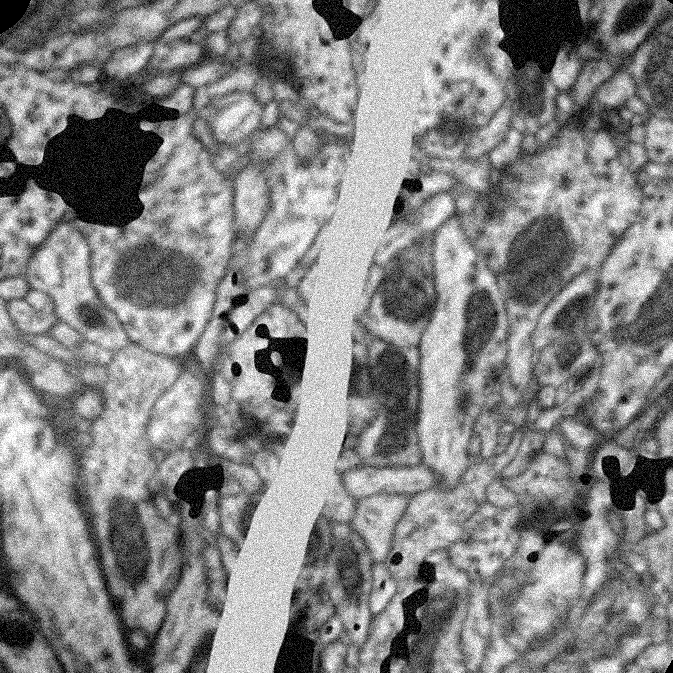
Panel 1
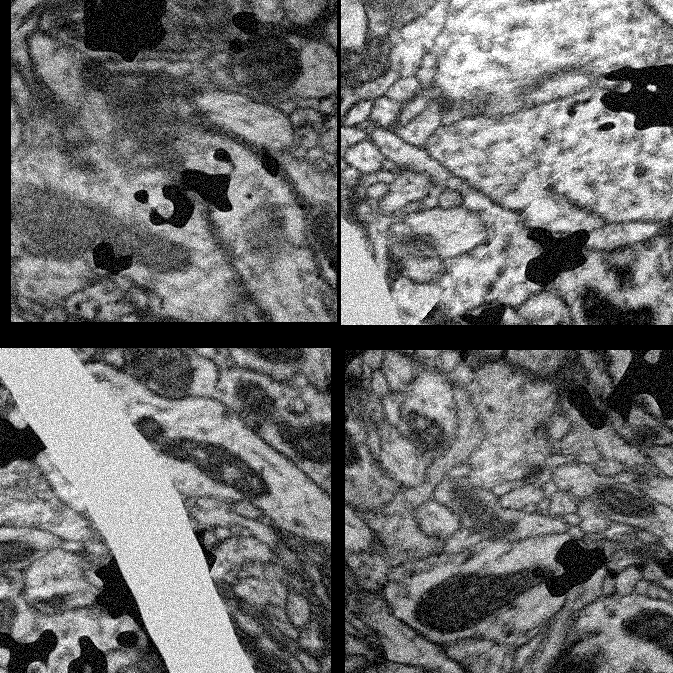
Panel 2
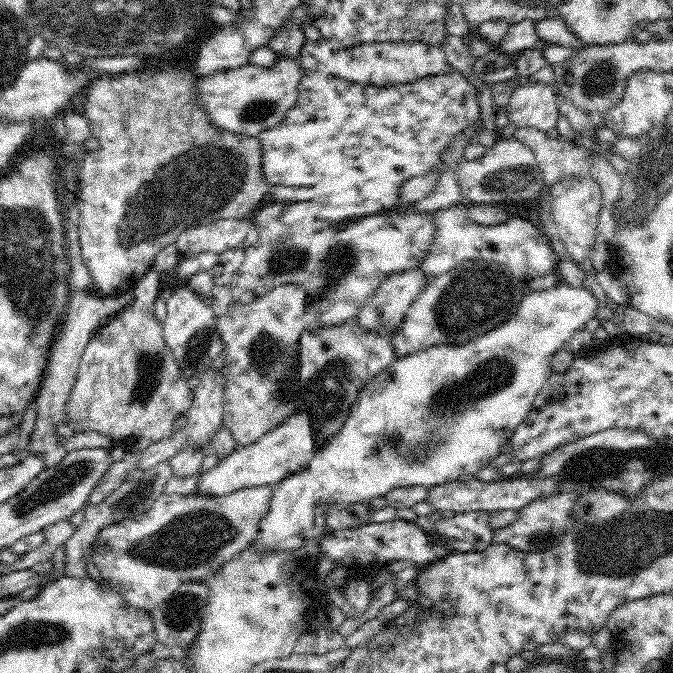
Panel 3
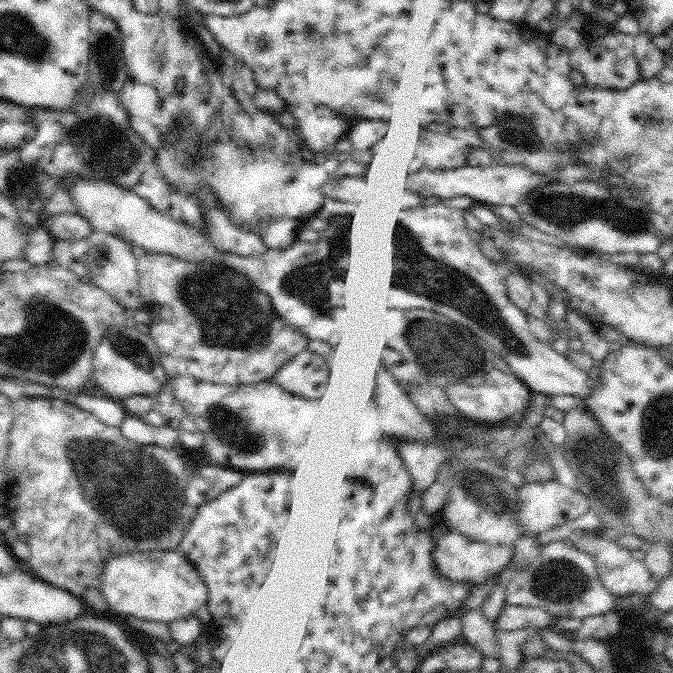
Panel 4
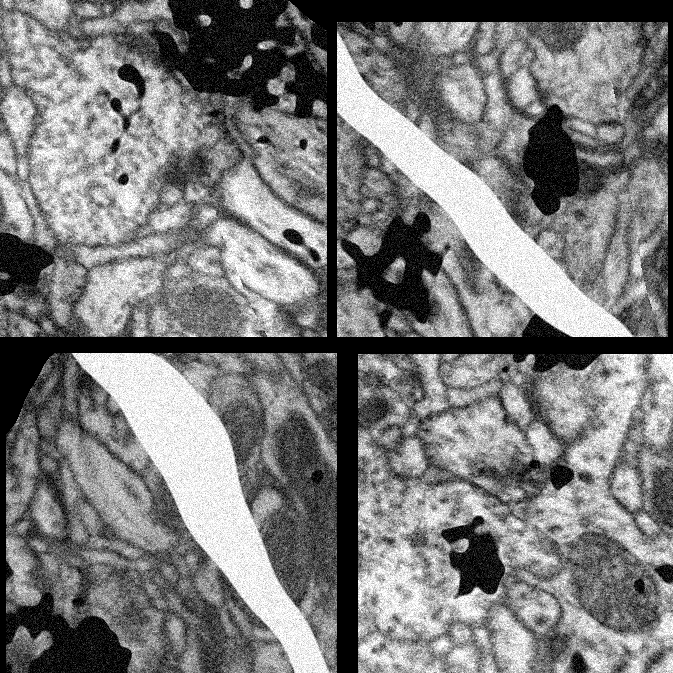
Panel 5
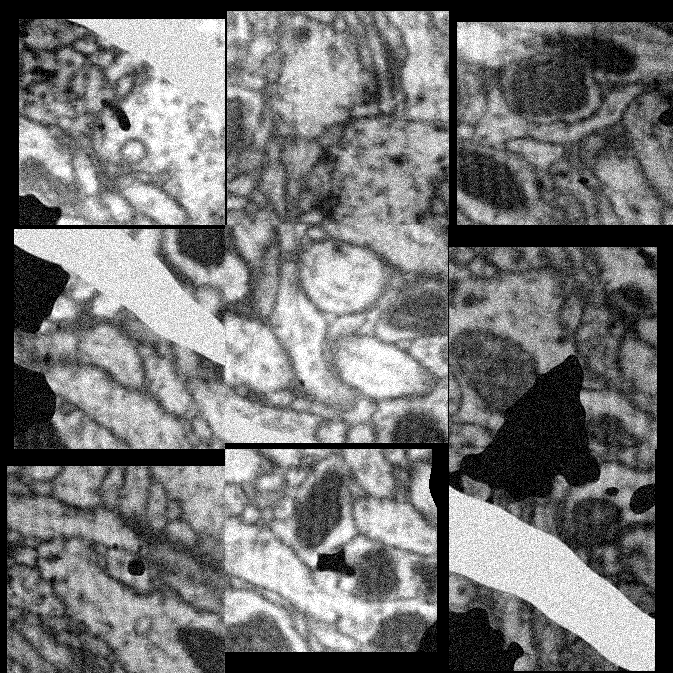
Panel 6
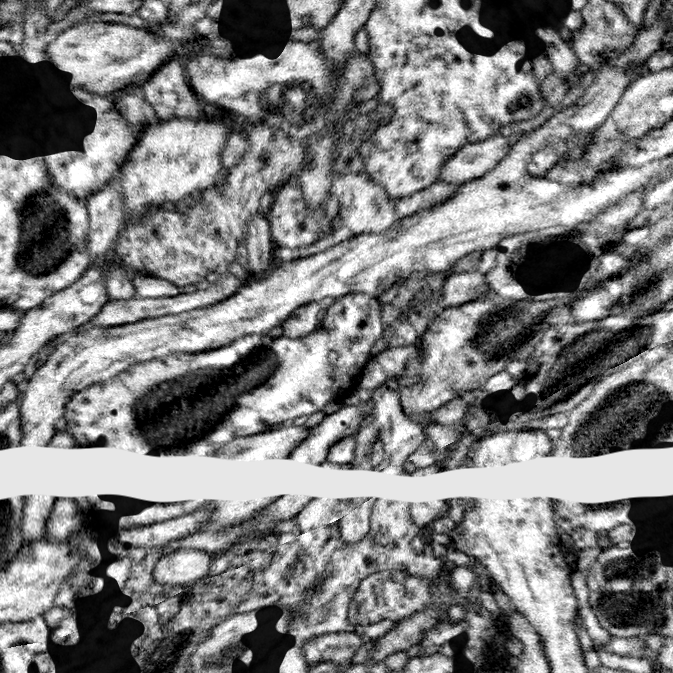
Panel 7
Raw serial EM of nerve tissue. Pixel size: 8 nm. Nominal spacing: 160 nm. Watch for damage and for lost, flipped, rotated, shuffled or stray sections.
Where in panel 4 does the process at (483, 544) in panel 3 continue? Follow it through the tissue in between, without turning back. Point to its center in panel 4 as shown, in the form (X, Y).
(430, 149)

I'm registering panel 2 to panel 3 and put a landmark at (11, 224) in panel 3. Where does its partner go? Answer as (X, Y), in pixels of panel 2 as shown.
(272, 212)

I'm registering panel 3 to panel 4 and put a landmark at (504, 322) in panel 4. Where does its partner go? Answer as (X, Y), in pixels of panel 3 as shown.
(544, 340)

